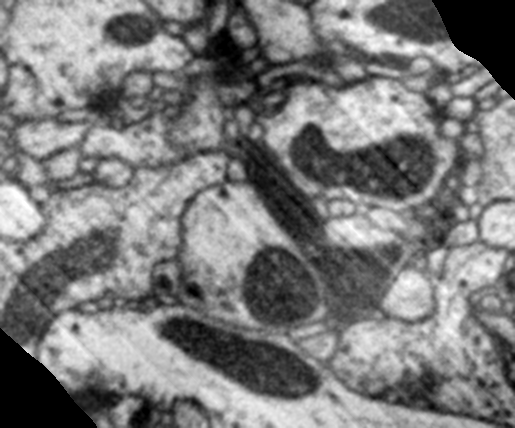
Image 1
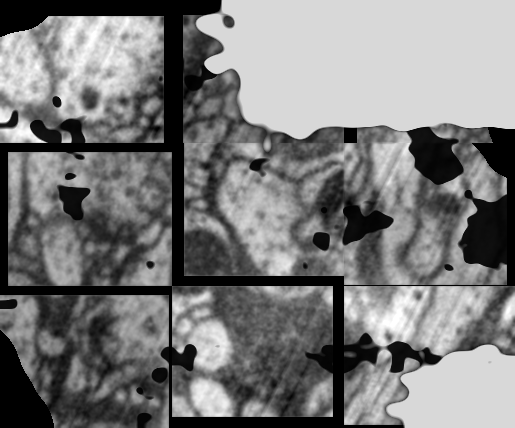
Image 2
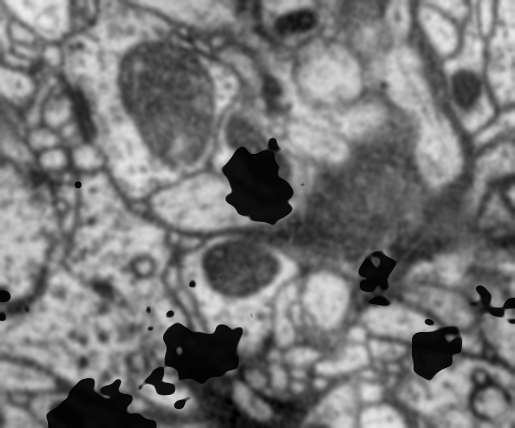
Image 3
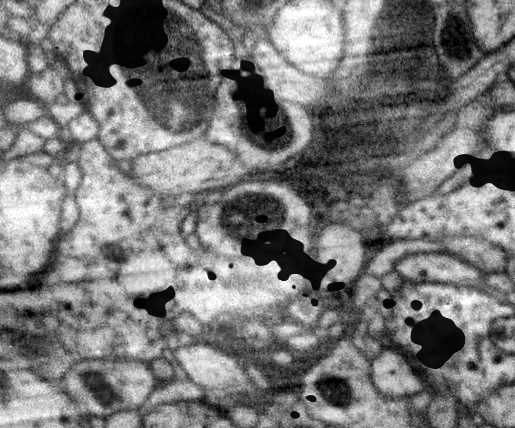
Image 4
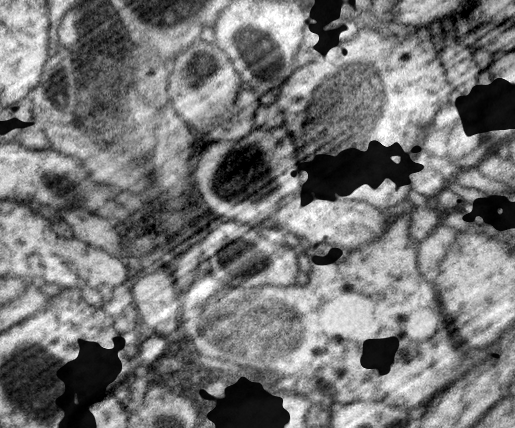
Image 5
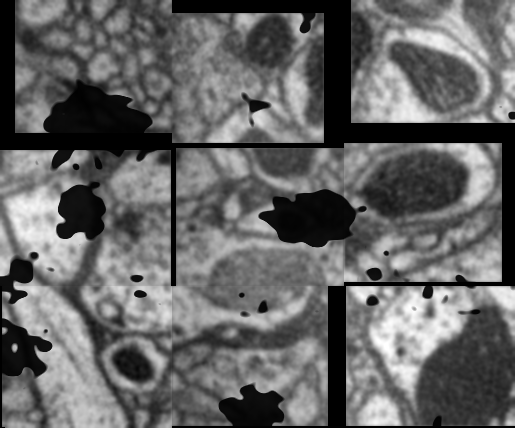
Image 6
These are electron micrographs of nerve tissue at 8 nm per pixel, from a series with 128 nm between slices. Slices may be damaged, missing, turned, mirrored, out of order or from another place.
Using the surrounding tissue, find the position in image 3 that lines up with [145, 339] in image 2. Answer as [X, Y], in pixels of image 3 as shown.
[261, 344]

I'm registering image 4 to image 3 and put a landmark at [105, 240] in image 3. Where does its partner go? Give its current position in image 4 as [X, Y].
[111, 207]

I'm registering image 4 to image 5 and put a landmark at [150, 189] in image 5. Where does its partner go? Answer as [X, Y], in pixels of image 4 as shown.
[353, 149]

